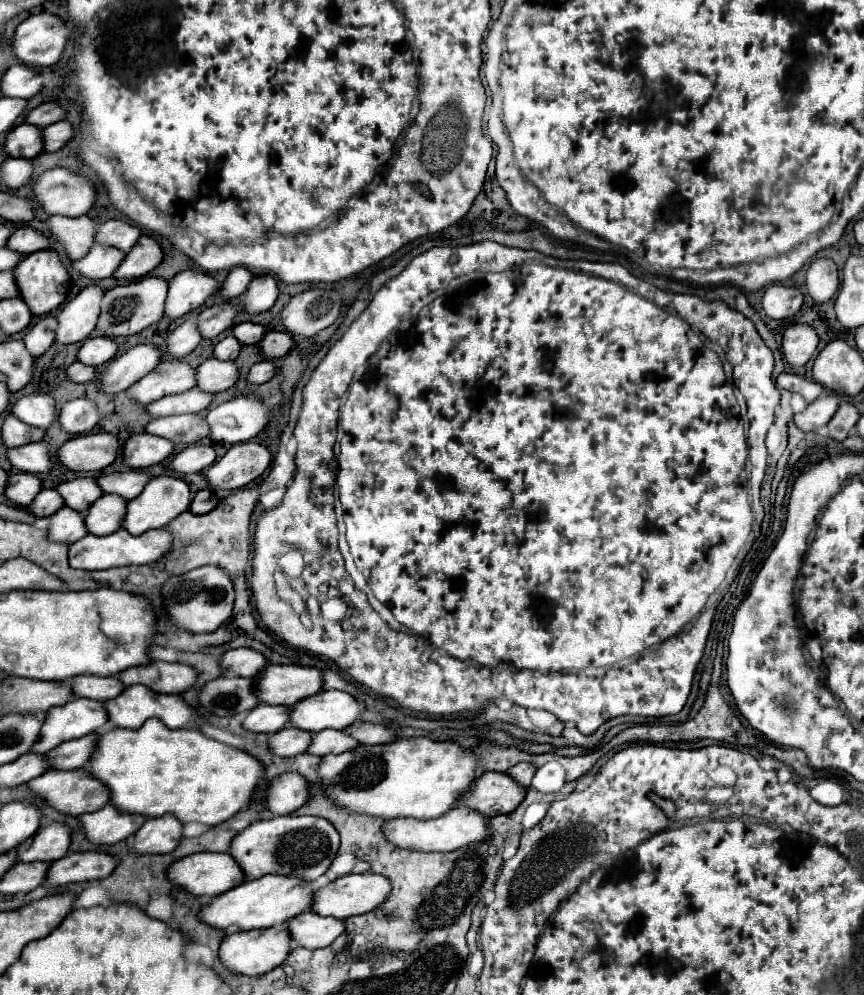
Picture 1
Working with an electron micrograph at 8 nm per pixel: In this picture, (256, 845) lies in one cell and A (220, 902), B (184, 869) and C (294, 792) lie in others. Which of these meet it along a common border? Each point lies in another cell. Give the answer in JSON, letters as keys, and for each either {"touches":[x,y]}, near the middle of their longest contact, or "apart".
{"A":{"touches":[280,875]},"B":{"touches":[238,864]},"C":{"touches":[279,815]}}

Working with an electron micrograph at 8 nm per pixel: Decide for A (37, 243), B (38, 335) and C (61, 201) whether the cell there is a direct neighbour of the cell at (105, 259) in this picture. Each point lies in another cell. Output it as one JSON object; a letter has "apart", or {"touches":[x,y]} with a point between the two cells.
{"A":"apart","B":"apart","C":"apart"}

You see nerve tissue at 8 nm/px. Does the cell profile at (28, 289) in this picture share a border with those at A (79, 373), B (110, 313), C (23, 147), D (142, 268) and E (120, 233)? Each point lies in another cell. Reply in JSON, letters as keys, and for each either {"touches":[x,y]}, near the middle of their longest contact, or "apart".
{"A":"apart","B":"apart","C":"apart","D":"apart","E":"apart"}

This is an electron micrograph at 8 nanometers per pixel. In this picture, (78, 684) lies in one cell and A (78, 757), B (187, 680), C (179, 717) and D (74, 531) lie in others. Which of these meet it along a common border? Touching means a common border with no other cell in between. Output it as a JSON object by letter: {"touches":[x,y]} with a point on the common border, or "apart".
{"A":"apart","B":{"touches":[120,680]},"C":{"touches":[115,697]},"D":"apart"}

